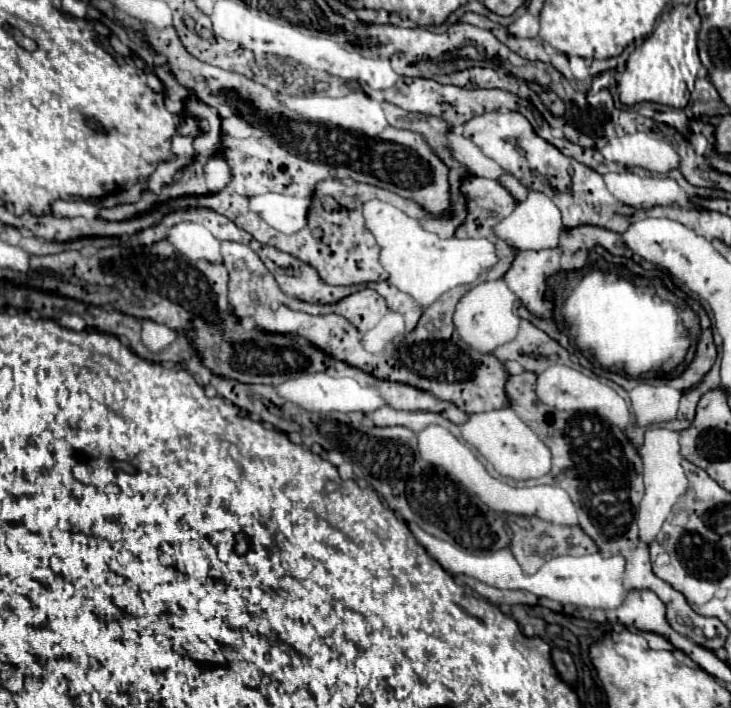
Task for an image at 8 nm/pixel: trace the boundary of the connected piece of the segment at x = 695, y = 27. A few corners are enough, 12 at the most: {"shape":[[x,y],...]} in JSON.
{"shape":[[695,3],[664,12],[616,77],[620,102],[684,108],[702,67]]}

